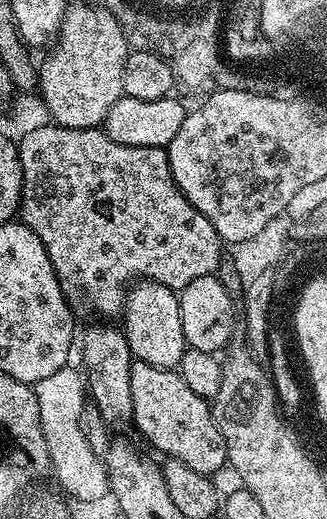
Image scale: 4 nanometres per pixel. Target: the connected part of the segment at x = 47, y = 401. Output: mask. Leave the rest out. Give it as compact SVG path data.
M65 366L54 370L48 378L42 378L34 386L38 398L38 412L46 434L46 442L52 458L52 472L58 483L78 502L100 502L109 493L108 469L105 461L96 457L80 419L84 416L84 399L89 399L85 377L79 367Z

